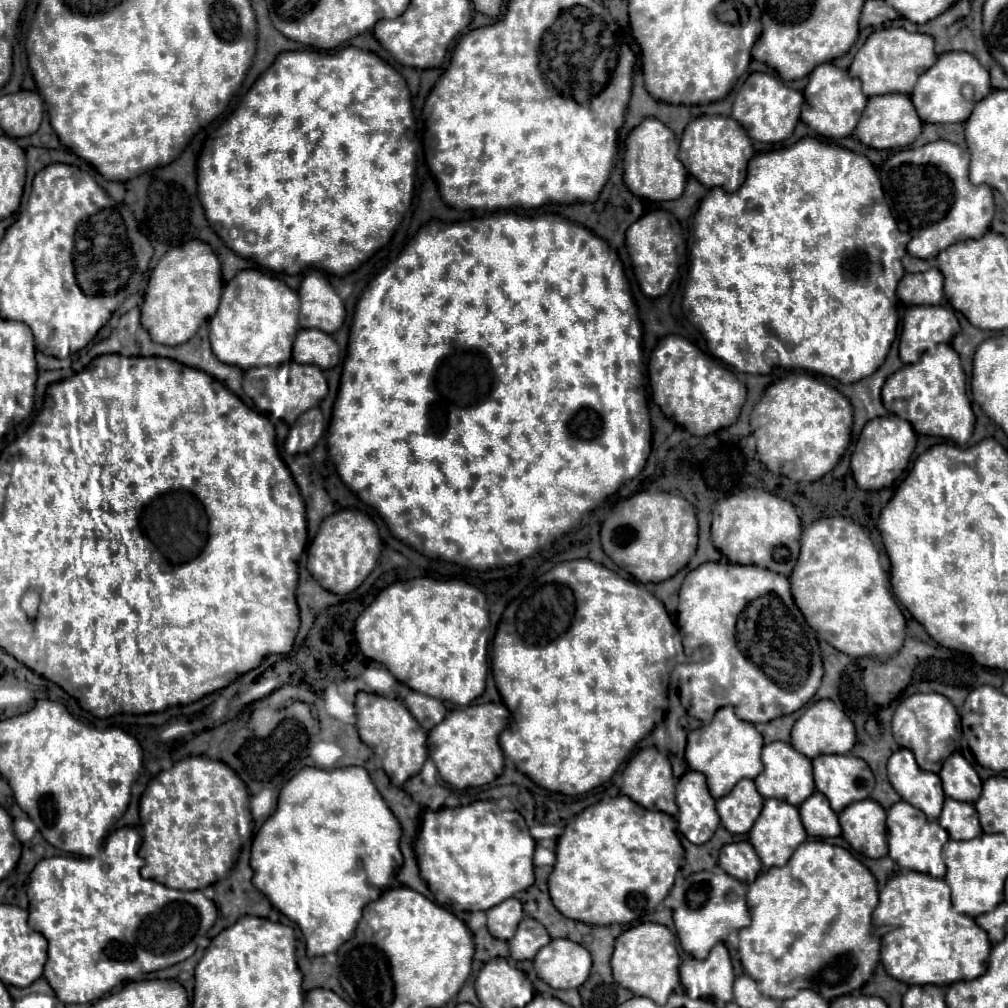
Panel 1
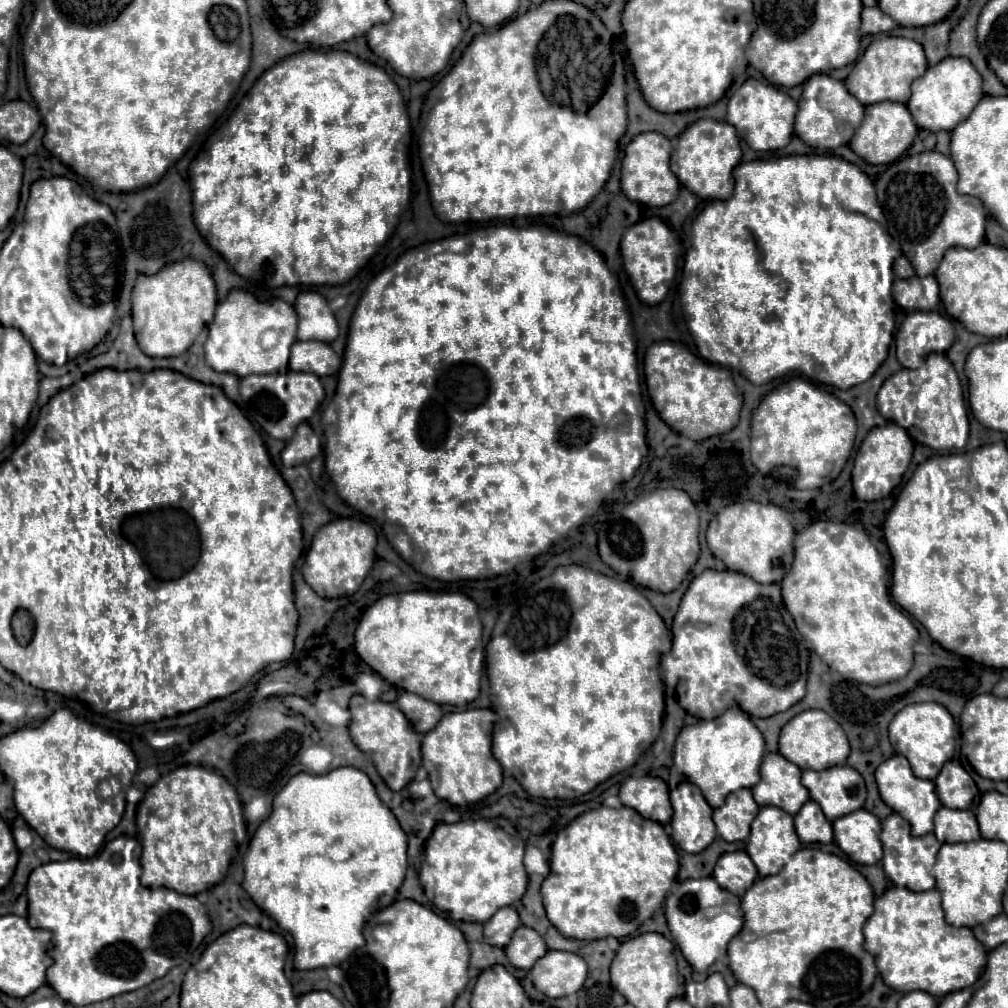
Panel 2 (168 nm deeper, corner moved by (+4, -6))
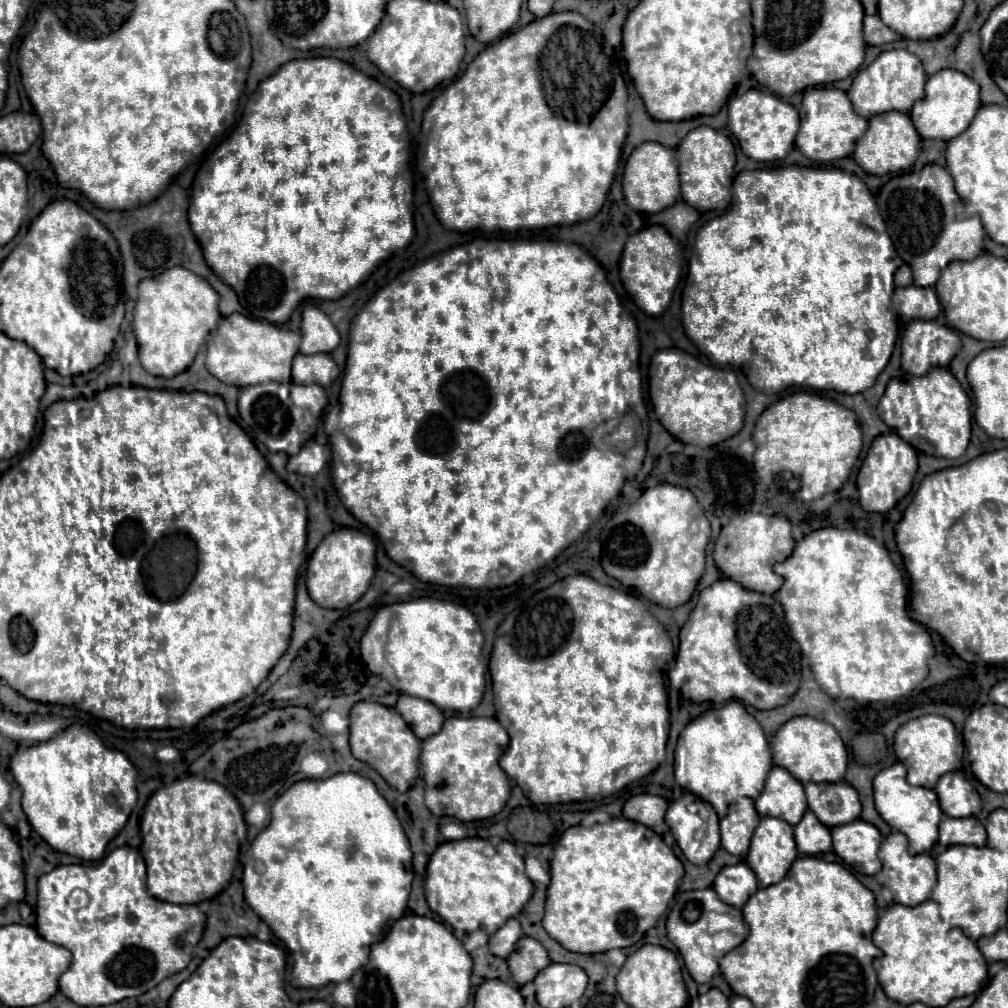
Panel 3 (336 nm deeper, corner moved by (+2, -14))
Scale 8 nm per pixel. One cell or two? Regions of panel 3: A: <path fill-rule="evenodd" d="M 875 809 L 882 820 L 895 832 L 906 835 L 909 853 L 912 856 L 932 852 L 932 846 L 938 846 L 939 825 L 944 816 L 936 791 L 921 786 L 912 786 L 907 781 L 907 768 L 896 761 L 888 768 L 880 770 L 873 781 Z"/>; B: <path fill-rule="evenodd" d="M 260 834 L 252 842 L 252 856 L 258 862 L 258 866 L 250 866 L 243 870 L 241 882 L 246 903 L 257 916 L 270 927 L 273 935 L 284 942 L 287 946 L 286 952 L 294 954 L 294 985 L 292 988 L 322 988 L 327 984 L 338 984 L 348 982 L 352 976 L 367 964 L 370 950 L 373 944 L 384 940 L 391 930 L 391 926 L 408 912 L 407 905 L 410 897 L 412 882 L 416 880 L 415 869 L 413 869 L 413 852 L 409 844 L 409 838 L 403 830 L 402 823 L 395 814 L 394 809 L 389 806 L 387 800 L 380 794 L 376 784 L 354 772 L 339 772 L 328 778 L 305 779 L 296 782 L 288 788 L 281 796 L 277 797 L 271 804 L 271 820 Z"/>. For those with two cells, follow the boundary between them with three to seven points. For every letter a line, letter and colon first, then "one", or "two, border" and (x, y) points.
A: one
B: one

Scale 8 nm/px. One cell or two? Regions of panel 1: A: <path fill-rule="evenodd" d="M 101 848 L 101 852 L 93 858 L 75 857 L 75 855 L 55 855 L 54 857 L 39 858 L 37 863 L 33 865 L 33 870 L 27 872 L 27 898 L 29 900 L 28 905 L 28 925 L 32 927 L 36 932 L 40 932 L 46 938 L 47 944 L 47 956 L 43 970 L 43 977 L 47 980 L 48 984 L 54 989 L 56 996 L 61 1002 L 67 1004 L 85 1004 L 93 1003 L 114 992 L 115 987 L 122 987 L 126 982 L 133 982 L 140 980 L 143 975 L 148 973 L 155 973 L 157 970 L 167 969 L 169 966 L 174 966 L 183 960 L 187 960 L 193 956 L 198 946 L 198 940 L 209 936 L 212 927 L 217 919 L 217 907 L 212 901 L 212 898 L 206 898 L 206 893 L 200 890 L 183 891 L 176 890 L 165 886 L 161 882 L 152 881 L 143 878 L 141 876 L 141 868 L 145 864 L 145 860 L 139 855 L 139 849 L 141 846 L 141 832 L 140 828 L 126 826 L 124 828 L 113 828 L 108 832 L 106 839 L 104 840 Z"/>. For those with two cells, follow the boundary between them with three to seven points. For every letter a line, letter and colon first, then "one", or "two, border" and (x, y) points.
A: one

